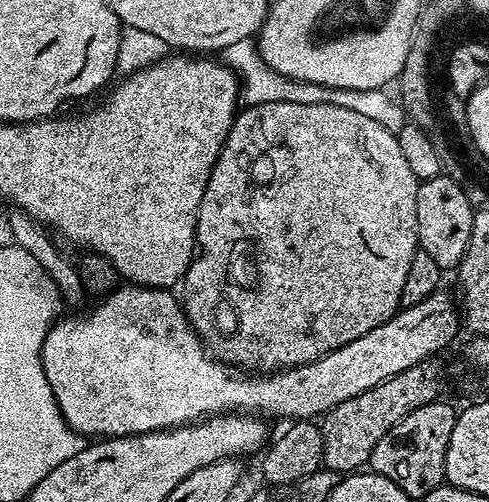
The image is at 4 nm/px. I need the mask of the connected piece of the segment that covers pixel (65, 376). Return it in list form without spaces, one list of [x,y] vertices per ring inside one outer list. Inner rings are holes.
[[[120,285],[115,290],[109,292],[99,300],[100,303],[88,316],[80,316],[79,319],[61,318],[53,323],[48,331],[48,336],[44,342],[44,372],[46,381],[50,381],[50,389],[56,398],[58,409],[62,417],[79,435],[85,437],[111,437],[114,435],[141,435],[151,431],[169,431],[171,427],[182,427],[186,423],[195,423],[202,419],[207,419],[214,415],[225,413],[255,413],[261,417],[273,415],[276,419],[288,419],[287,421],[312,421],[317,417],[322,417],[334,405],[342,405],[342,401],[350,401],[350,397],[358,397],[358,393],[366,393],[366,389],[374,389],[374,385],[382,385],[382,381],[393,379],[398,373],[410,369],[414,365],[423,363],[436,357],[436,354],[462,331],[462,315],[458,310],[458,303],[441,289],[434,292],[426,301],[418,301],[418,305],[410,305],[396,312],[391,319],[378,325],[378,329],[370,329],[358,341],[350,341],[350,345],[342,345],[342,349],[331,351],[329,355],[323,355],[320,359],[315,359],[312,363],[304,363],[301,367],[289,367],[282,371],[271,373],[241,373],[223,362],[217,361],[210,354],[209,348],[200,342],[199,335],[190,325],[188,314],[184,311],[181,300],[172,296],[173,292],[168,289],[158,287],[138,287],[135,285]]]

